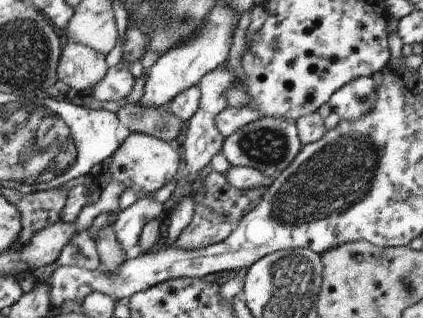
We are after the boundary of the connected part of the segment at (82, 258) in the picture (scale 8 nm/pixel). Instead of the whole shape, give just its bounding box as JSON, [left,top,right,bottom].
[44,231,100,275]

